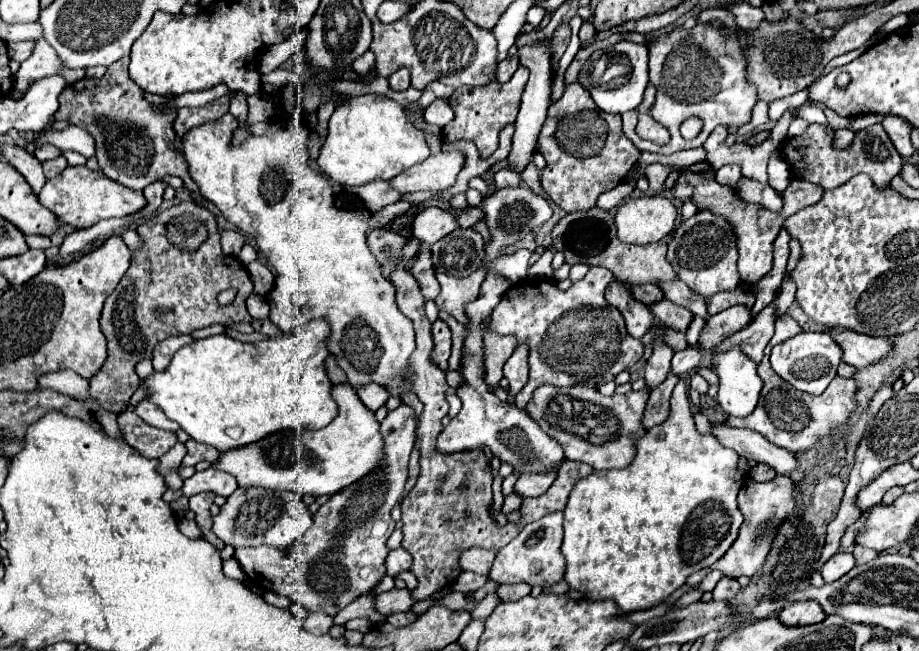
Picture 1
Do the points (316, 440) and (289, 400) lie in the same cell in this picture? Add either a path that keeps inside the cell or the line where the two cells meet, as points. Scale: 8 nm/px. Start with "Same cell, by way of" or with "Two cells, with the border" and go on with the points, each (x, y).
Two cells, with the border (268, 439), (268, 436), (273, 436), (283, 431), (304, 433), (328, 426), (338, 416), (338, 405), (331, 391)

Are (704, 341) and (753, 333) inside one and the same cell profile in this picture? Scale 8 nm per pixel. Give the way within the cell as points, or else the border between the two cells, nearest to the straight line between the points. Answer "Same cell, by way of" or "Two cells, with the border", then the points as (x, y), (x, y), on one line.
Two cells, with the border (716, 350), (726, 338), (746, 328), (752, 320)

